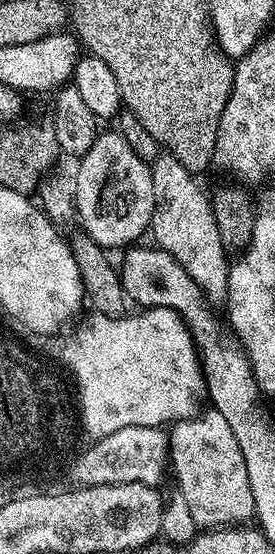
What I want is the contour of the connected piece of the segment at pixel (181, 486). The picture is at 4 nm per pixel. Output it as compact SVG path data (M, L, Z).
M209 407L196 417L178 421L168 430L171 469L177 472L176 492L187 499L191 519L202 530L237 527L254 516L255 499L251 499L251 483L247 480L247 463L239 451L227 419Z

